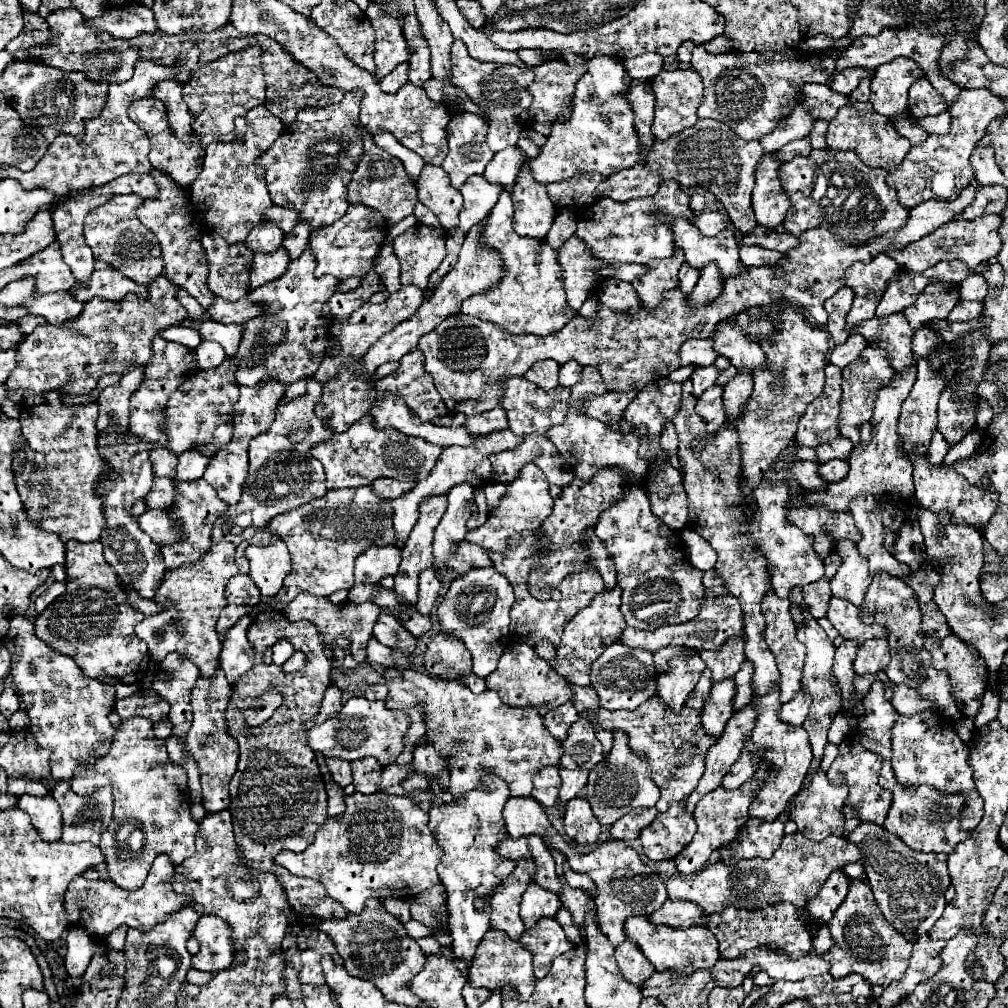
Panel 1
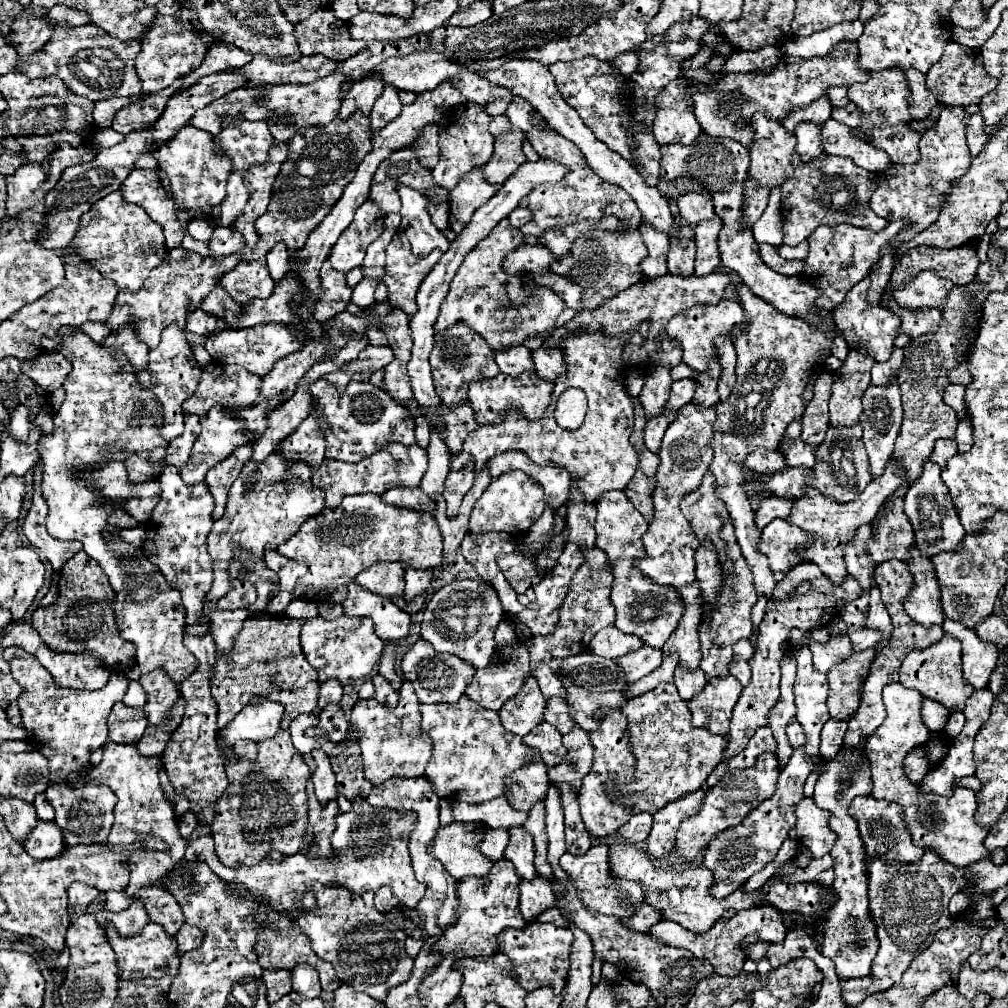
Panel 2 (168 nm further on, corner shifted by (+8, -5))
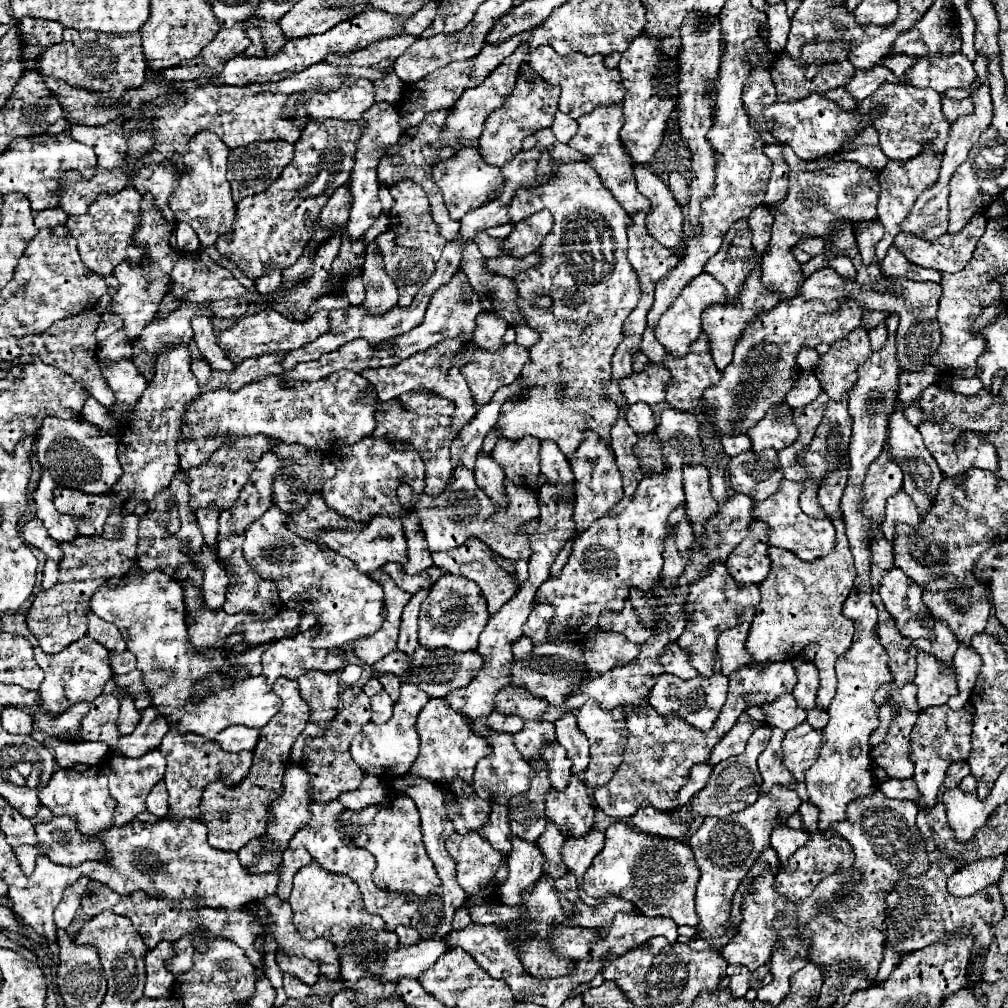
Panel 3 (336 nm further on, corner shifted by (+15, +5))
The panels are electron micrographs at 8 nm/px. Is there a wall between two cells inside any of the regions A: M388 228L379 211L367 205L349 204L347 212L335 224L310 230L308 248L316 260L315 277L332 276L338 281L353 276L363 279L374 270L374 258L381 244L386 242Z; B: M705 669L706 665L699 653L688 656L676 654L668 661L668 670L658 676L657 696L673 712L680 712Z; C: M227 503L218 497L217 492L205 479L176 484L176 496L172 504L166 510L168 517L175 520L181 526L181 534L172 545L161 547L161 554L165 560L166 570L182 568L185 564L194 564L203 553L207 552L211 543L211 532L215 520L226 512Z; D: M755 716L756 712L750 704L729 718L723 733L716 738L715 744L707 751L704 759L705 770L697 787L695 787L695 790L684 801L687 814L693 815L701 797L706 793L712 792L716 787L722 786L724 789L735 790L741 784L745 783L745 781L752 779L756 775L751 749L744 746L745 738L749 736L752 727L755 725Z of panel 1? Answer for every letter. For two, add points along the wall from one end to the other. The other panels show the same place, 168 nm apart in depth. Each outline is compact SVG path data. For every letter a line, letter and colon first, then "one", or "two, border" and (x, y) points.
A: one
B: one
C: one
D: two, border (744, 746), (730, 768), (722, 776), (722, 785)

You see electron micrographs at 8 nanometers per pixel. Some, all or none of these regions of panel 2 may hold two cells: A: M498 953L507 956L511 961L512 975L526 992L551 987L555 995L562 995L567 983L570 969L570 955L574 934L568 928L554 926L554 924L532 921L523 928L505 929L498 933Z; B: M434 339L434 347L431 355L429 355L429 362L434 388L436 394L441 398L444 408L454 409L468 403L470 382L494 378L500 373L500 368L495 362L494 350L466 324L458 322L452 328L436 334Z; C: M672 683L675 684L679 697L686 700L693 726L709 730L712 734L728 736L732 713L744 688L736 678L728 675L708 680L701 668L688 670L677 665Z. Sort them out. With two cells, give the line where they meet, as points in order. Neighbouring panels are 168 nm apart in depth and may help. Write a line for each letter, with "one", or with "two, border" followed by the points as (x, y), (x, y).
A: one
B: one
C: two, border (707, 679), (702, 688), (686, 701)

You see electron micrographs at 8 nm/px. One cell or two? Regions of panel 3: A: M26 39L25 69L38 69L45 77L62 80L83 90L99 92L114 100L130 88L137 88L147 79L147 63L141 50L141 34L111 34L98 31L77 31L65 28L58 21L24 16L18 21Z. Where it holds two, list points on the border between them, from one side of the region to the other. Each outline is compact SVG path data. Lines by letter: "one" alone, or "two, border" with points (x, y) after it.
A: two, border (64, 27), (62, 37), (55, 43), (46, 46), (36, 56), (34, 62), (37, 68)

